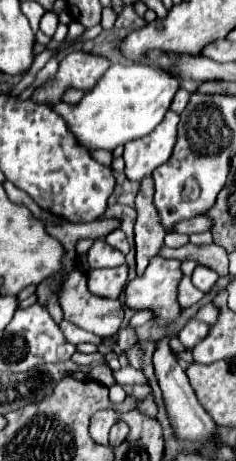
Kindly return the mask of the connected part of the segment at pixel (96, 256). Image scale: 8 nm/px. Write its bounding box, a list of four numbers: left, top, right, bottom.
[87,239,125,269]

